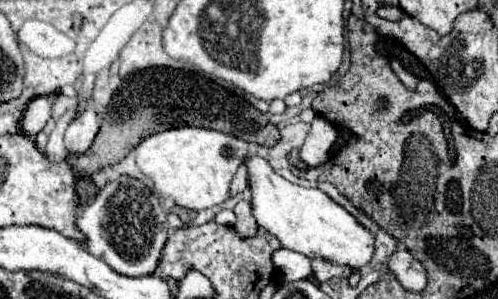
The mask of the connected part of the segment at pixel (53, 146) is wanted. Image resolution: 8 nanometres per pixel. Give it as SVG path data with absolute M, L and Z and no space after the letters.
M70 108L70 110L56 122L56 128L52 130L52 134L50 134L50 138L48 138L46 154L48 154L48 158L50 158L52 162L60 162L60 160L66 158L66 156L64 156L64 142L62 142L62 138L64 138L64 132L66 132L68 124L74 120L74 116L76 116L76 108Z

